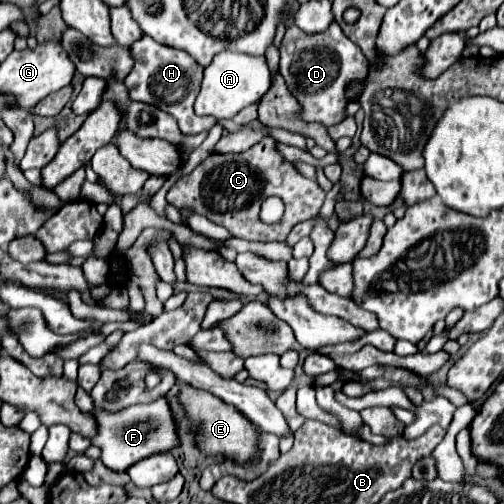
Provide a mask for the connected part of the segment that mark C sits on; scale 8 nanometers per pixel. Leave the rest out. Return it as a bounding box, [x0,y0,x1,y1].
[166,137,324,241]

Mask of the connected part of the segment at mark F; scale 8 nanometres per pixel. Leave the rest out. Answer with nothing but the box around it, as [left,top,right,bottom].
[76,387,180,471]

